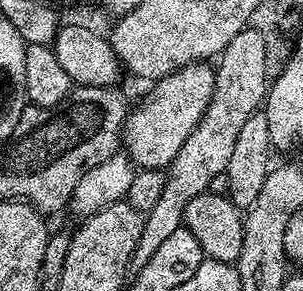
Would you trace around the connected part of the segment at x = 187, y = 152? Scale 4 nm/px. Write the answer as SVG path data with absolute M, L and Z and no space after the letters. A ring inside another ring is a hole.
M255 27L239 31L219 54L215 72L215 91L211 95L211 103L207 105L207 111L203 119L199 119L195 131L187 135L187 143L179 147L179 155L175 155L170 163L163 192L159 194L155 207L144 214L143 231L131 255L130 274L143 271L143 266L151 259L151 255L155 255L155 250L176 229L182 228L187 203L191 203L195 195L209 192L211 179L224 173L227 163L231 163L231 154L243 123L247 123L247 119L251 119L251 115L262 108L267 92L265 76L269 73L269 45L265 42L264 35Z

